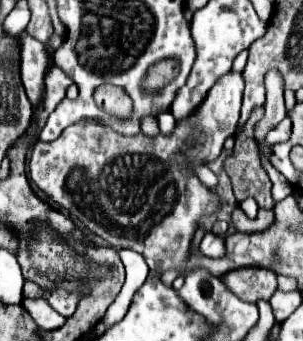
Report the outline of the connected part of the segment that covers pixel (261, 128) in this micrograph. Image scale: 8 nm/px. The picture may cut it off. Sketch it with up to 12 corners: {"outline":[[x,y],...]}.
{"outline":[[278,71],[264,77],[264,117],[254,127],[260,141],[284,117],[284,83]]}

